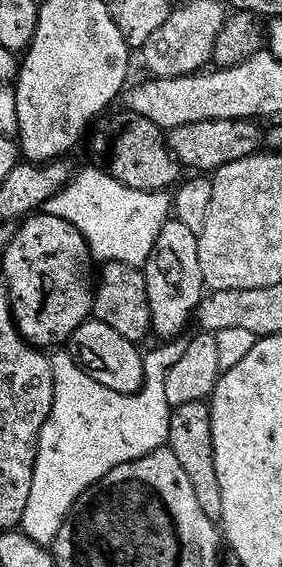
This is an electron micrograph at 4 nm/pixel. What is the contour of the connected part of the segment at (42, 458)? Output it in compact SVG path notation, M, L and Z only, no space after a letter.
M173 339L162 345L162 349L144 354L145 381L137 393L119 393L103 387L103 383L95 383L68 351L52 354L53 406L37 440L31 493L20 524L35 543L52 546L74 503L90 487L115 467L143 459L168 442L171 406L167 403L165 384L171 367L187 352L189 341Z

